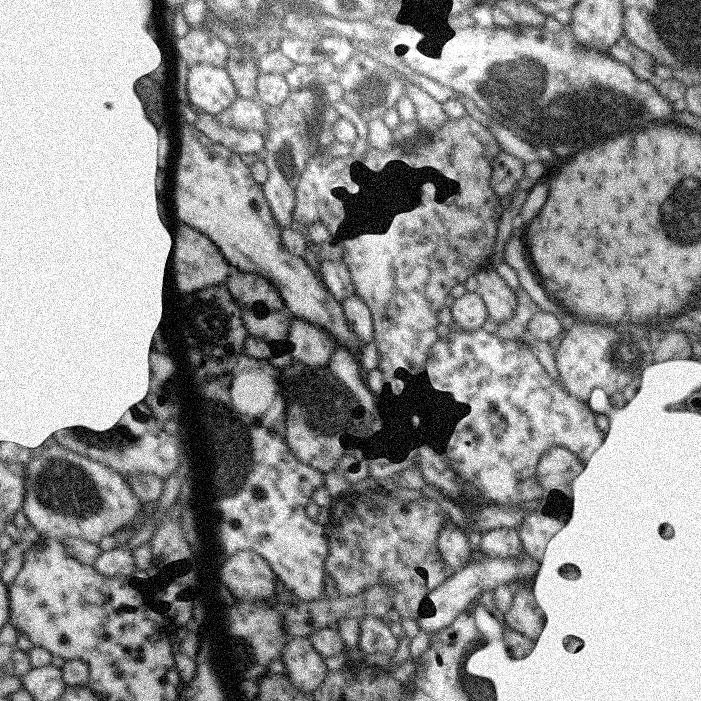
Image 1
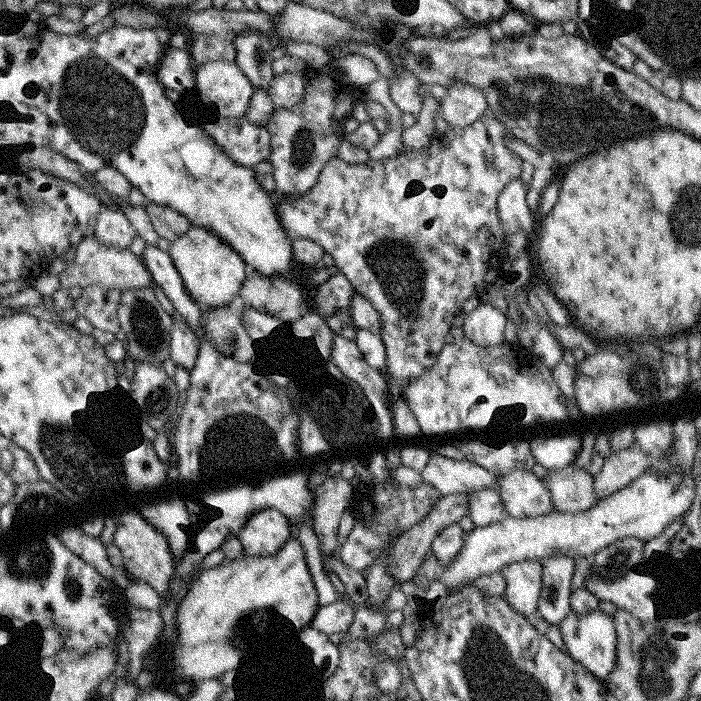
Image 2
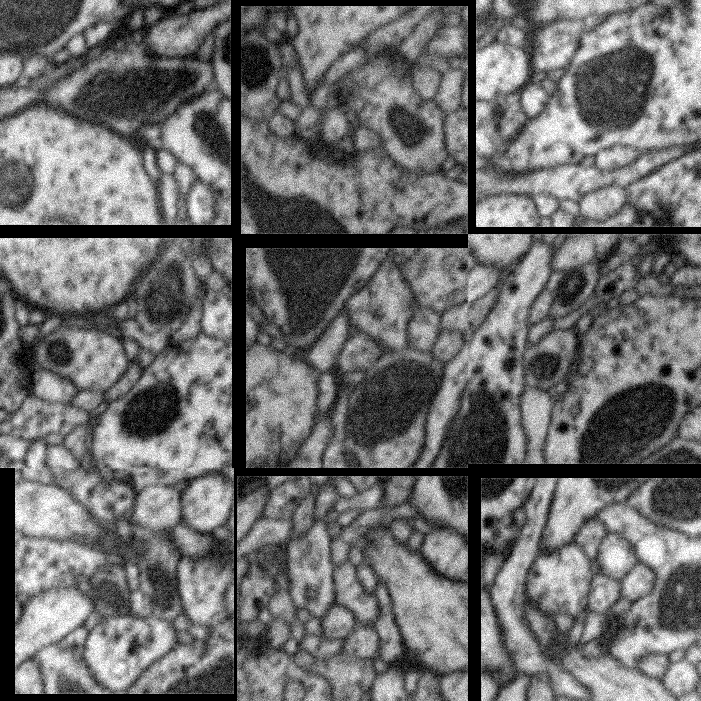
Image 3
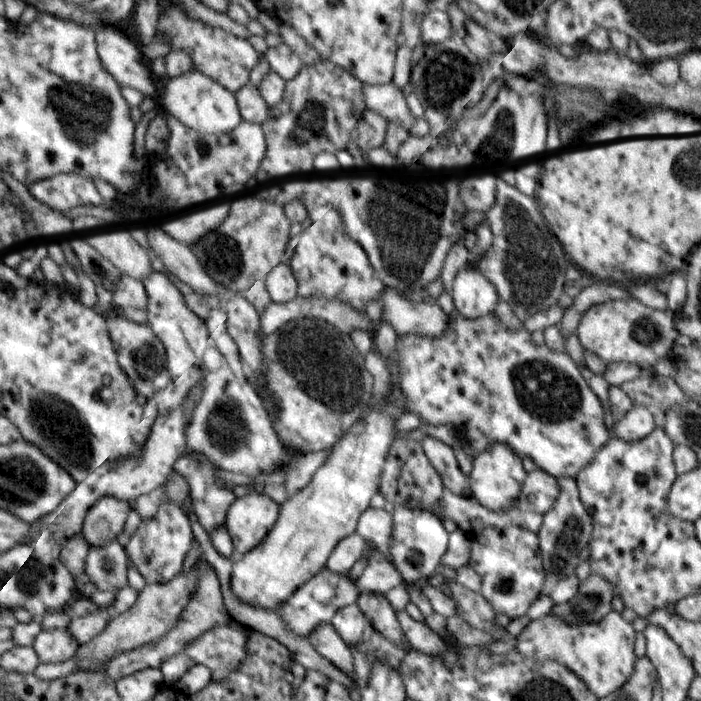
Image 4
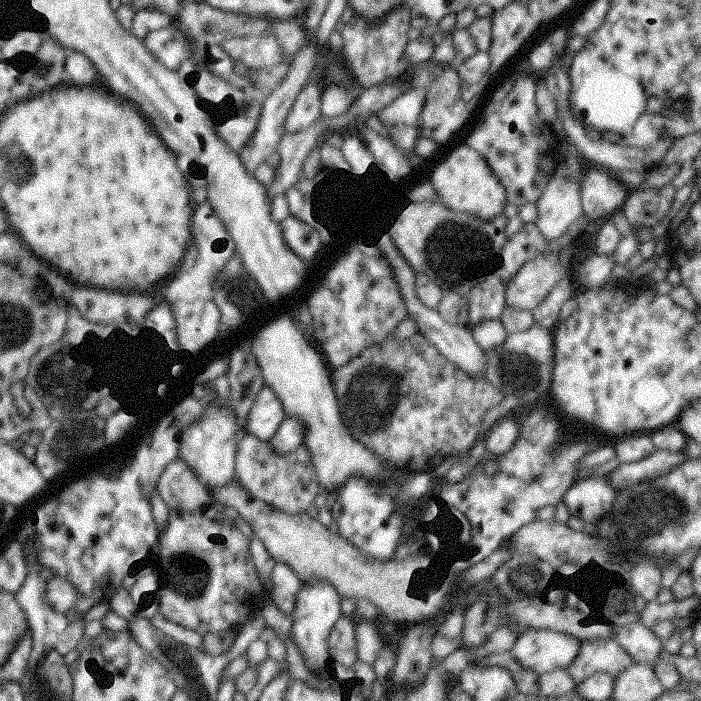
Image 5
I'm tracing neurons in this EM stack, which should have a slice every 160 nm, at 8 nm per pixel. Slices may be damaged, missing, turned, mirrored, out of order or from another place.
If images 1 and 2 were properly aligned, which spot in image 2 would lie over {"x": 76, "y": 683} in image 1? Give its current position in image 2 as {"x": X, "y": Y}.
{"x": 49, "y": 664}

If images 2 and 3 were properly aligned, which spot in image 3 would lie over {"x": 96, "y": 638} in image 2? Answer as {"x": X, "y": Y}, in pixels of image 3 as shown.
{"x": 612, "y": 671}

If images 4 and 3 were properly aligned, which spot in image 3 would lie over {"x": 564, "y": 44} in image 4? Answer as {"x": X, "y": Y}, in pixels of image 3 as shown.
{"x": 142, "y": 34}

